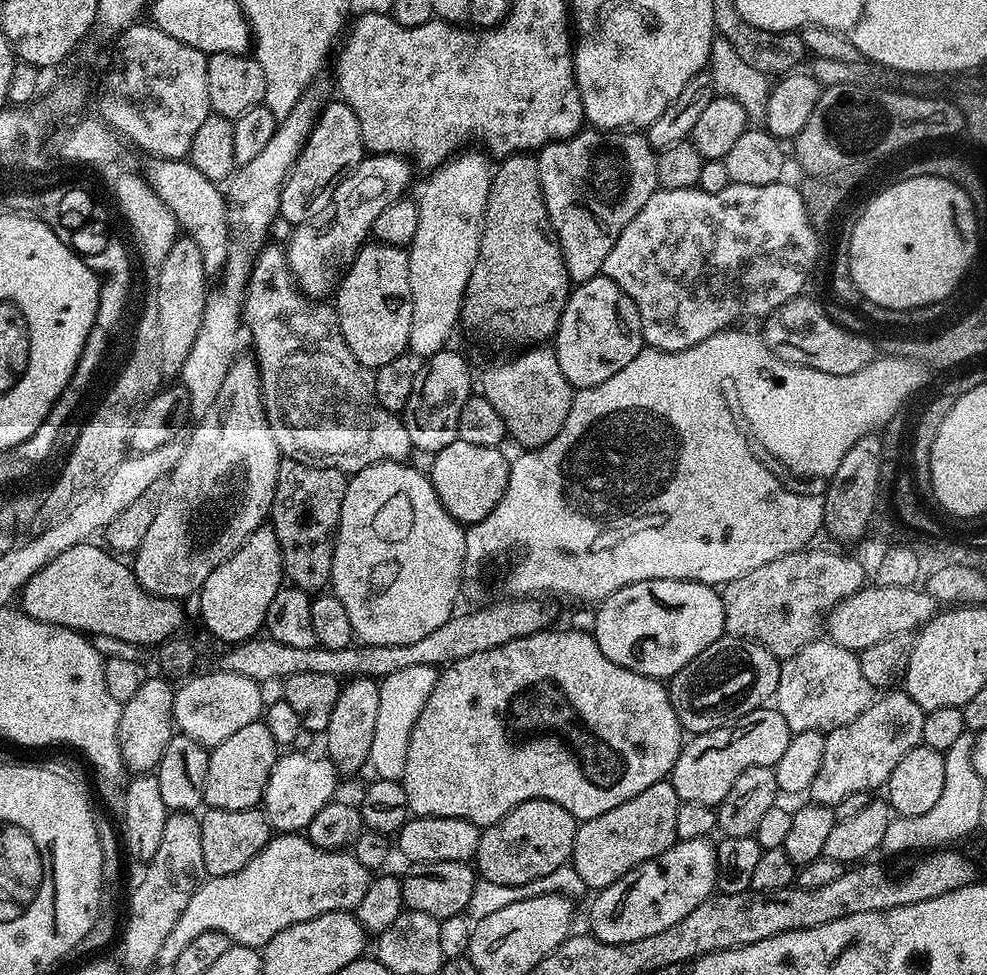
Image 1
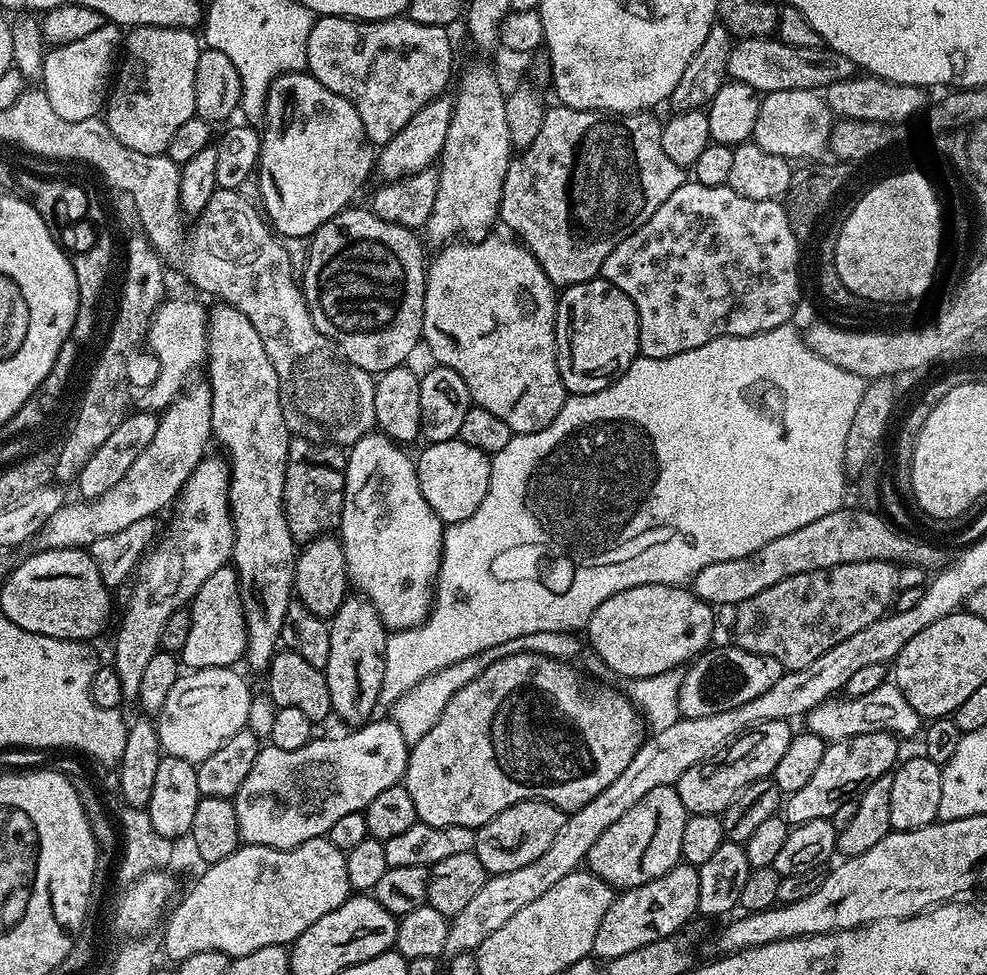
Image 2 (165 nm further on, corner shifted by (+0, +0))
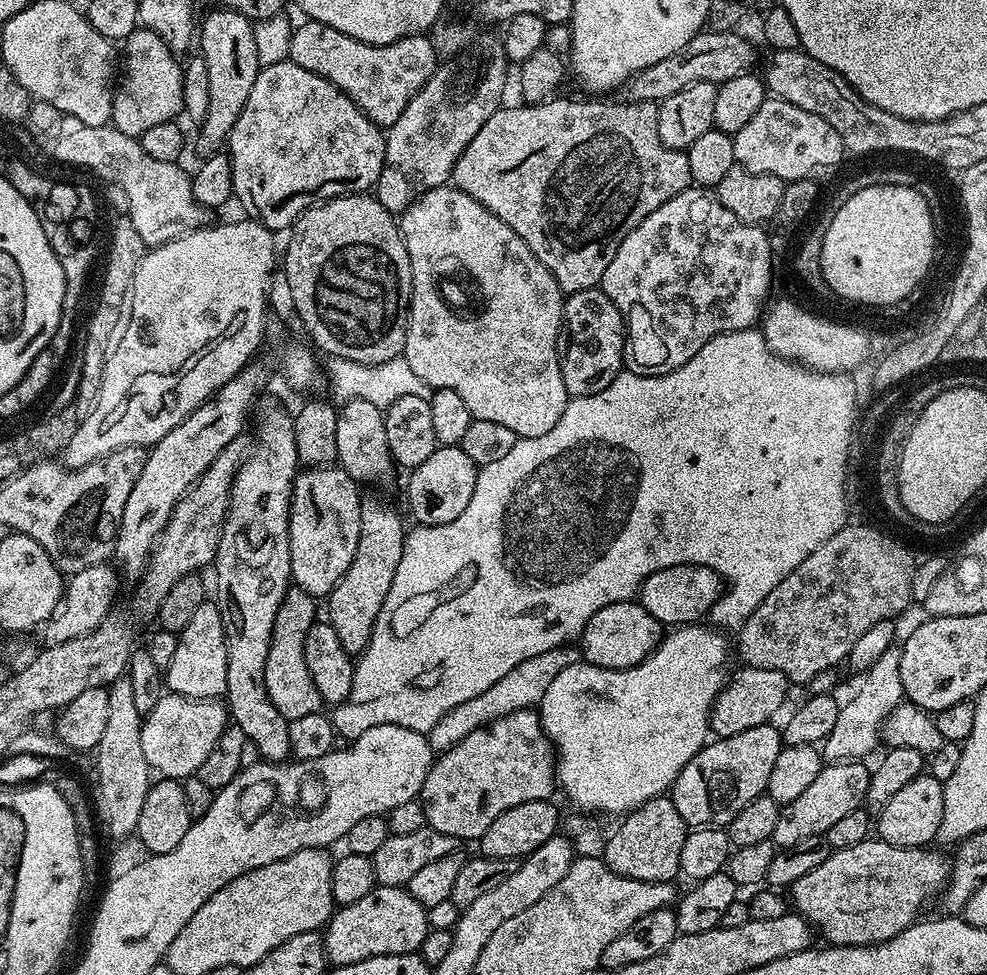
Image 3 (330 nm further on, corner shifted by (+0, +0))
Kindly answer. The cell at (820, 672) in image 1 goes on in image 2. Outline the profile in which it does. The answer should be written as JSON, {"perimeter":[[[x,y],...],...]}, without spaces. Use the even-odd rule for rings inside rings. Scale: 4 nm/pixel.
{"perimeter":[[[885,682],[878,690],[870,690],[870,694],[862,694],[862,698],[829,698],[823,700],[817,708],[808,712],[806,717],[807,731],[818,734],[826,742],[854,738],[858,734],[874,734],[890,732],[897,738],[912,736],[921,731],[922,717],[916,713],[914,706],[906,702],[895,683]]]}

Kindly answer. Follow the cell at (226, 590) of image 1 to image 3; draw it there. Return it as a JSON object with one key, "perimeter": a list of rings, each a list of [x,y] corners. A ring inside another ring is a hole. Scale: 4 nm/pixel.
{"perimeter":[[[205,602],[198,606],[190,622],[186,622],[179,632],[178,650],[174,650],[174,658],[170,658],[166,669],[166,688],[169,693],[195,700],[223,697],[226,690],[226,638],[222,614],[215,603]]]}

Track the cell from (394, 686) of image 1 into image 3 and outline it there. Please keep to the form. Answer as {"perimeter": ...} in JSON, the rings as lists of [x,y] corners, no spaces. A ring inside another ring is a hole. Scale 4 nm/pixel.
{"perimeter":[[[564,645],[555,647],[554,650],[546,650],[542,654],[536,654],[533,658],[528,658],[525,662],[520,662],[518,666],[514,666],[508,674],[504,675],[494,682],[488,690],[475,698],[470,698],[461,706],[456,706],[444,715],[438,723],[428,733],[429,744],[433,751],[441,752],[452,748],[457,742],[461,741],[466,735],[472,733],[483,724],[488,724],[498,717],[504,717],[514,710],[535,707],[539,705],[542,697],[545,696],[546,690],[550,688],[550,683],[554,682],[554,678],[566,669],[581,663],[582,653],[579,647],[575,645]]]}

